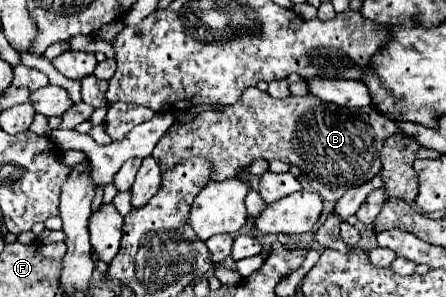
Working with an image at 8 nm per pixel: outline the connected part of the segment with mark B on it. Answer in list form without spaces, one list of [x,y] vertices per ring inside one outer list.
[[[248,87],[234,105],[222,105],[222,109],[200,111],[190,123],[174,123],[168,133],[154,147],[152,157],[160,165],[160,171],[176,167],[188,157],[204,157],[212,163],[212,181],[224,181],[230,177],[240,177],[256,159],[280,159],[290,165],[298,165],[304,171],[312,191],[316,191],[324,201],[336,203],[348,189],[368,183],[380,173],[380,149],[386,137],[394,135],[398,129],[384,113],[368,109],[340,109],[338,105],[328,105],[314,95],[286,99],[274,99],[258,87]]]

